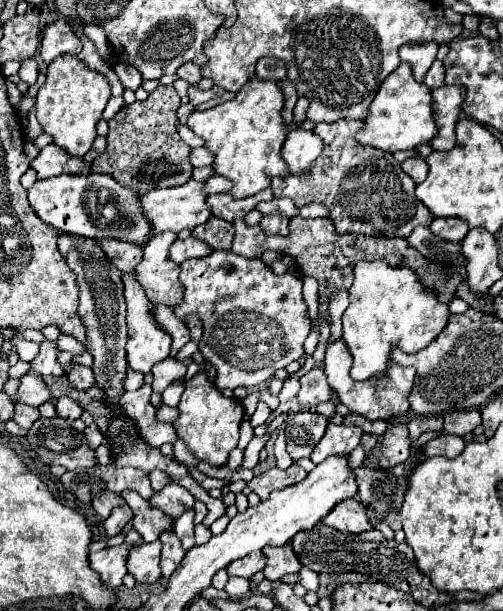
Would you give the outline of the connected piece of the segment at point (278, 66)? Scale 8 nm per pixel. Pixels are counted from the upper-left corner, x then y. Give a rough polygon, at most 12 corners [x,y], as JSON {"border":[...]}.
{"border":[[273,57],[258,61],[255,73],[262,80],[286,78],[283,61]]}

